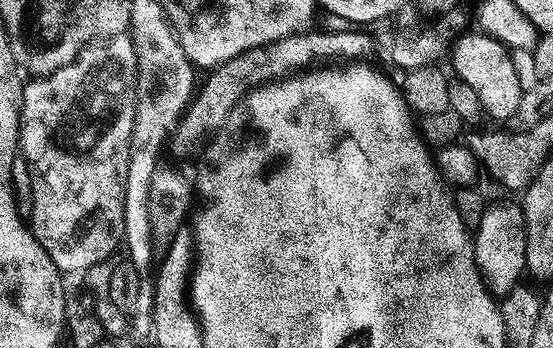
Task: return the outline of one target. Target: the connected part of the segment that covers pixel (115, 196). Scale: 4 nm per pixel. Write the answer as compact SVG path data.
M130 34L110 35L104 39L94 39L76 57L72 63L57 69L48 75L31 77L22 84L21 98L19 101L19 151L27 160L28 169L31 171L32 183L32 209L29 216L29 230L35 240L53 257L53 265L57 265L60 272L79 271L86 273L90 267L98 263L108 262L115 250L120 250L123 241L123 222L125 221L125 177L129 169L129 149L131 148L131 134L135 120L135 94L139 84L137 73L137 53L133 49Z

